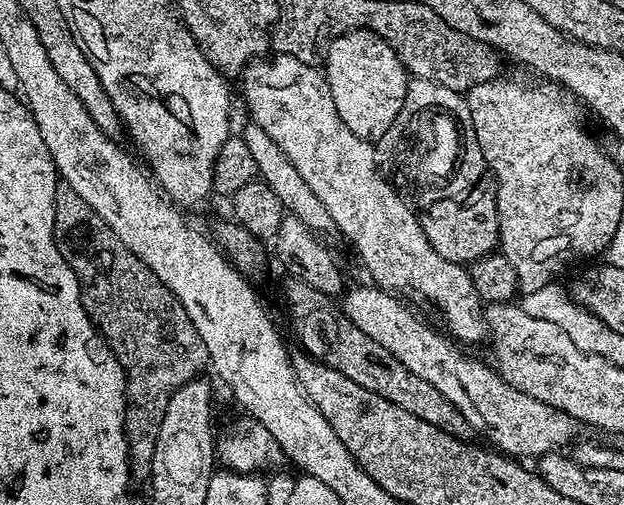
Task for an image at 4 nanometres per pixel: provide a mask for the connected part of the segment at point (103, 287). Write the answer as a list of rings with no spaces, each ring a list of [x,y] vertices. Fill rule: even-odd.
[[[70,188],[57,192],[52,230],[62,259],[66,259],[70,271],[74,271],[78,279],[86,315],[124,368],[124,438],[131,458],[130,473],[133,478],[147,478],[154,443],[158,439],[158,427],[162,423],[162,415],[166,415],[166,403],[178,387],[205,372],[203,369],[209,364],[206,343],[202,343],[198,331],[194,331],[194,323],[190,315],[186,315],[182,303],[178,303],[176,296],[161,283],[158,275],[154,275],[154,271],[150,271],[150,267],[146,267],[146,263],[142,263],[142,259],[138,259],[138,255],[134,255],[130,247],[126,247],[126,243],[122,243],[122,239],[118,239],[118,235],[114,235],[114,231],[110,231],[99,215],[87,208],[82,198]]]

